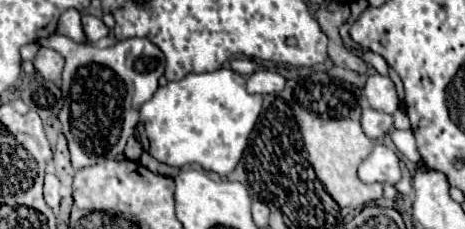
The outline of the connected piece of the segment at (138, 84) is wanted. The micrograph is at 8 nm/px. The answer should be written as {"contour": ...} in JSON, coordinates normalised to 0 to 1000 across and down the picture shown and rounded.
{"contour":[[[105,153],[101,170],[80,179],[92,205],[110,205],[127,223],[140,249],[140,301],[135,301],[135,476],[127,493],[135,581],[148,616],[148,659],[153,659],[153,712],[161,738],[178,738],[187,721],[204,721],[209,703],[222,694],[247,694],[269,668],[269,624],[273,607],[290,581],[295,520],[299,520],[299,467],[329,424],[338,389],[338,354],[355,310],[355,249],[351,223],[329,197],[320,170],[269,170],[256,179],[243,205],[213,214],[191,188],[161,188],[148,162],[135,153]]]}

